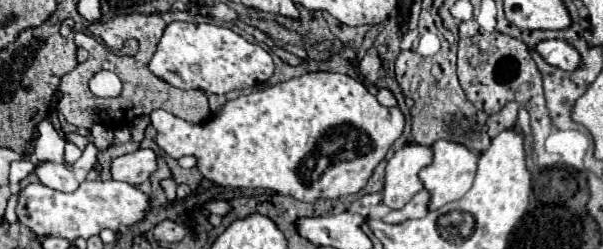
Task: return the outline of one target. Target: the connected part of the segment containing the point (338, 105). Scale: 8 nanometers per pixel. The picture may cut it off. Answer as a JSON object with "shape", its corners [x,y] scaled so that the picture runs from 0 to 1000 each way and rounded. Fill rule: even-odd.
{"shape":[[[552,293],[499,301],[496,317],[479,317],[446,357],[373,406],[333,494],[313,494],[267,438],[254,446],[247,470],[260,518],[260,590],[284,639],[323,622],[327,679],[340,719],[373,751],[453,759],[466,783],[483,783],[512,815],[529,791],[556,799],[602,759],[619,679],[668,534],[672,502],[668,454],[658,430],[642,438],[629,422],[622,382],[615,382],[599,325]]]}

